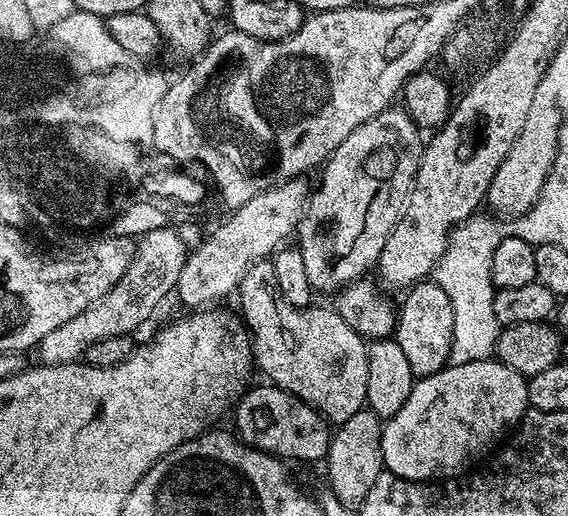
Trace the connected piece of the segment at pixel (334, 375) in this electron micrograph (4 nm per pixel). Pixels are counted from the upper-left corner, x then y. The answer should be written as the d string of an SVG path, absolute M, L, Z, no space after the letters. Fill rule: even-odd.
M268 259L254 262L246 271L246 275L242 275L238 290L239 297L238 313L250 334L255 368L259 372L261 369L268 376L265 378L271 384L286 390L299 401L313 405L336 427L346 423L355 412L365 408L368 399L366 383L370 383L368 345L365 338L361 337L358 331L354 331L354 327L350 327L350 323L342 319L342 315L336 313L335 308L299 309L293 305L282 304L282 298L280 292L276 290L276 280L272 274L272 262Z

